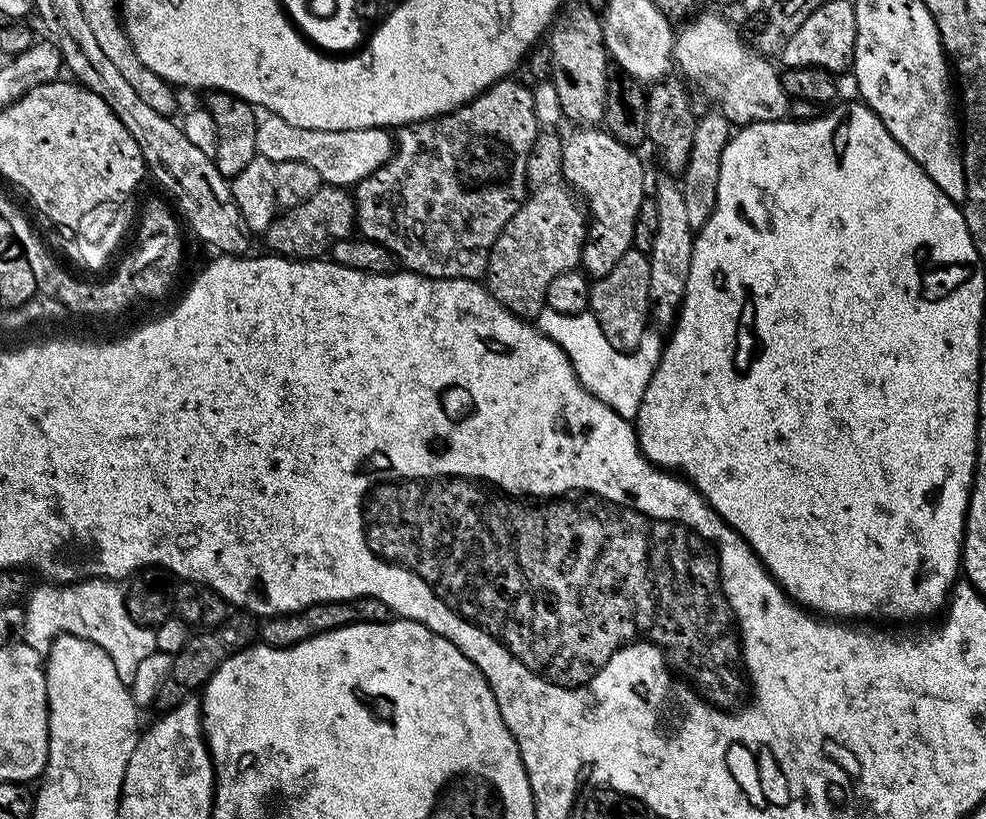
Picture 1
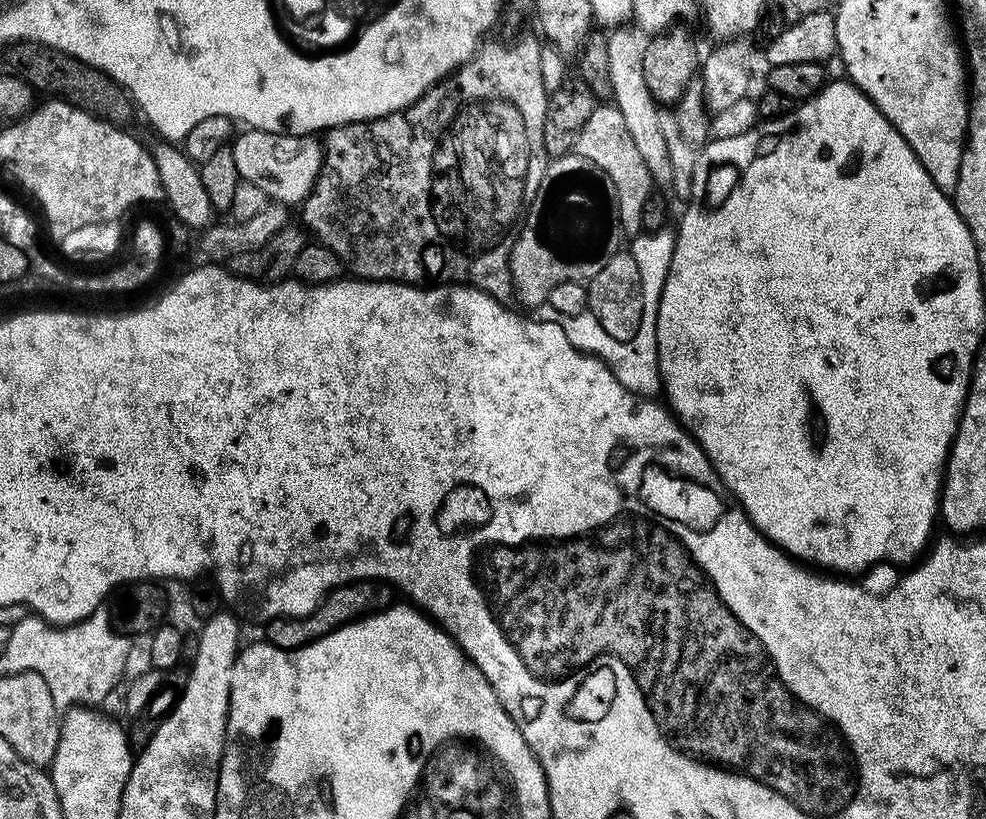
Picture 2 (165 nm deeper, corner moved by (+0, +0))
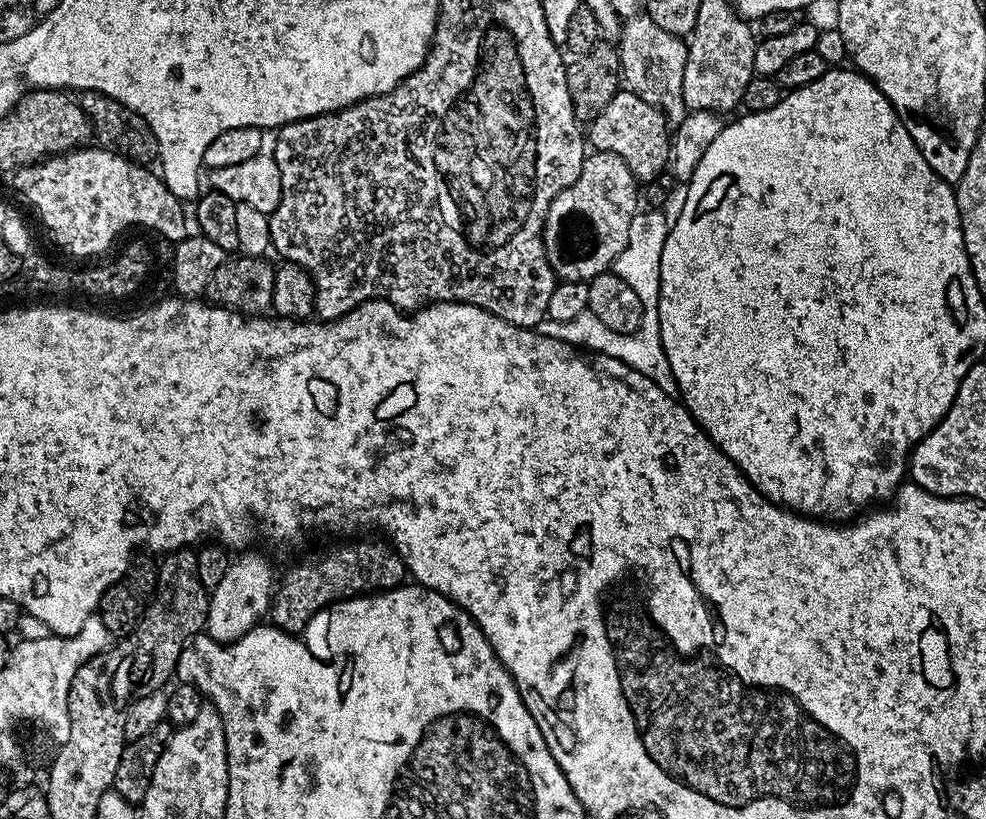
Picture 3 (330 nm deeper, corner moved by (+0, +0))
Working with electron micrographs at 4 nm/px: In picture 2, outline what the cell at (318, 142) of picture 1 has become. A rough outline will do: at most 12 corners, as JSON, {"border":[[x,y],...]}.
{"border":[[248,128],[230,147],[240,179],[303,205],[324,161],[315,135]]}

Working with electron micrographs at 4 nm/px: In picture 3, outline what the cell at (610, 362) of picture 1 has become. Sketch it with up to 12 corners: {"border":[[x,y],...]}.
{"border":[[589,311],[538,331],[601,352],[646,374],[669,394],[674,374],[660,323],[645,315],[635,332],[618,334]]}

